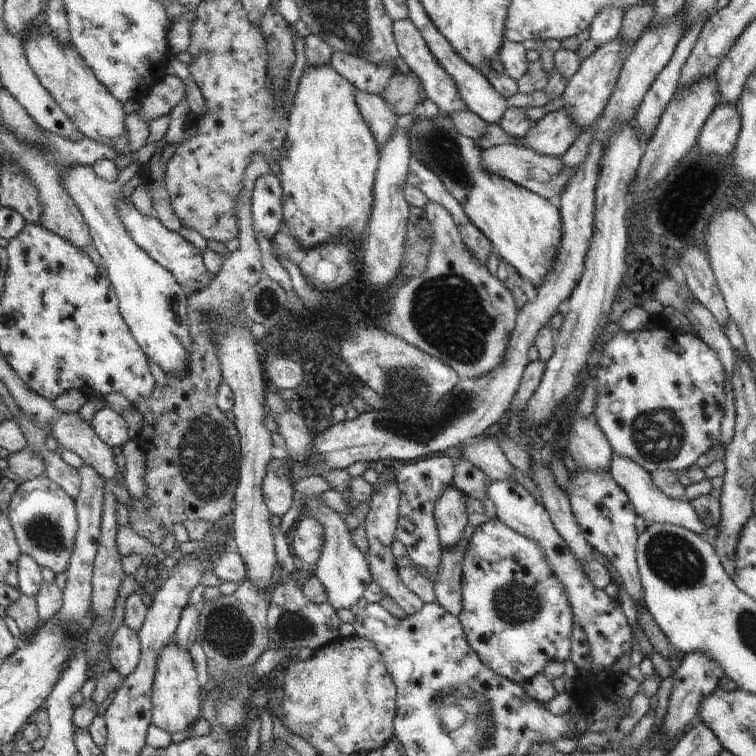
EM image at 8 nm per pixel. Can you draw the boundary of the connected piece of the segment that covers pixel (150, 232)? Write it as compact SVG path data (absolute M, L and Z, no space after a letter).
M120 193L119 201L117 202L118 214L134 242L139 247L142 247L142 250L145 250L146 254L149 254L160 266L169 270L187 295L210 286L214 275L204 266L201 250L184 239L179 233L168 230L156 216L144 216L131 203L129 205L124 204L122 197Z

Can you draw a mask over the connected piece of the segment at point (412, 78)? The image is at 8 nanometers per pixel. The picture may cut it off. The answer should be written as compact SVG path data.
M410 72L408 75L394 74L381 95L394 107L396 114L404 119L417 112L425 93L420 79Z

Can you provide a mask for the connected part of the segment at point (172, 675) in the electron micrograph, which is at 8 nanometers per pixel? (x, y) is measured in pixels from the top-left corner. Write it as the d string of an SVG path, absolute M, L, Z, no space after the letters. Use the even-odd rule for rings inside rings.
M168 643L159 652L153 689L151 696L152 718L151 724L169 732L171 735L180 731L188 731L195 722L203 716L200 692L203 687L196 679L194 662L188 651L182 650L176 643Z

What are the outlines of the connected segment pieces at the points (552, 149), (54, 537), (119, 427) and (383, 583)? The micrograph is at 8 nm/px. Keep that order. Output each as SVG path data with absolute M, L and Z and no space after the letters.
M562 108L536 121L528 134L519 139L518 146L530 147L541 155L562 157L582 132L569 112Z
M48 477L18 483L9 504L9 521L22 553L31 556L38 566L50 568L55 575L65 572L73 553L78 523L74 499L63 488Z
M109 407L96 411L91 425L102 442L112 448L116 446L122 448L129 440L126 420L120 413L116 413Z
M386 481L382 482L378 492L371 496L368 514L365 522L362 523L368 539L368 546L363 552L373 581L410 616L422 610L425 602L404 586L402 579L399 577L396 559L392 554L391 544L396 539L395 532L397 529L400 495L401 492L398 490L397 484L394 481Z

